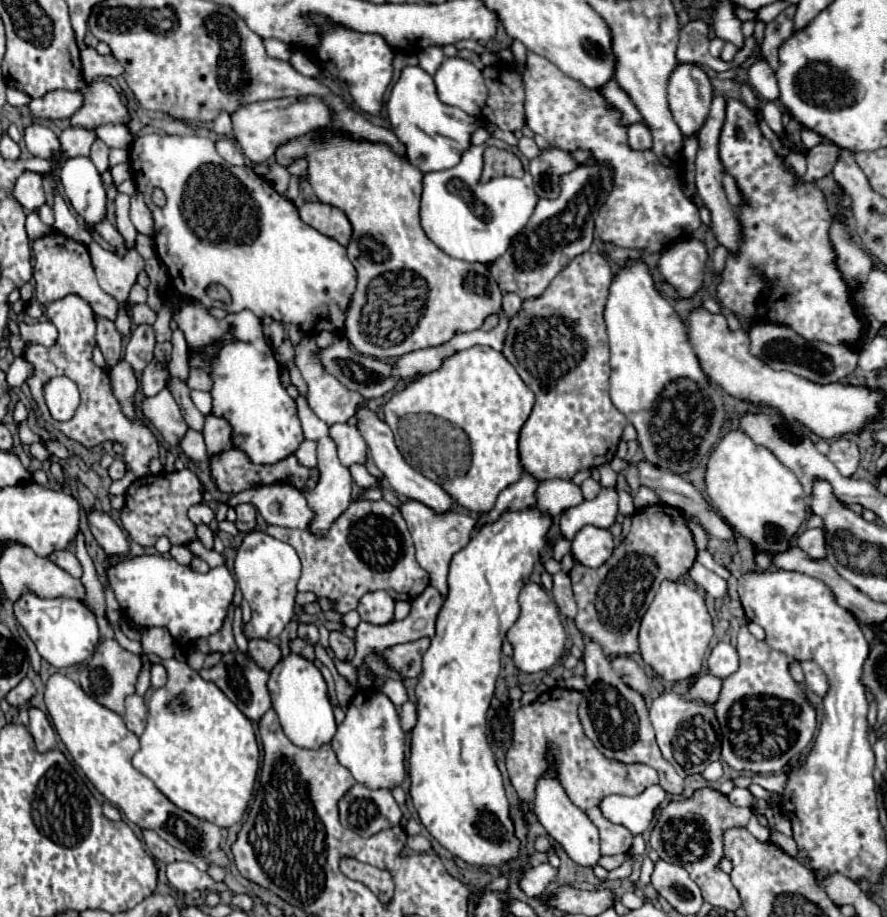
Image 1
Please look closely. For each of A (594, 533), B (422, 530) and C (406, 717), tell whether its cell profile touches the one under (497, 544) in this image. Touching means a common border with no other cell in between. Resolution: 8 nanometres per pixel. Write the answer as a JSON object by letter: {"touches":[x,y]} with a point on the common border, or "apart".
{"A":"apart","B":{"touches":[451,560]},"C":{"touches":[417,714]}}

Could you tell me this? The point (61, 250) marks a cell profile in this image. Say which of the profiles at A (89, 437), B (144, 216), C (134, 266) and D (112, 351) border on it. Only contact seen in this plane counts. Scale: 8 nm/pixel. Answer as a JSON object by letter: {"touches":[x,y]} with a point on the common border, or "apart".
{"A":{"touches":[77,295]},"B":"apart","C":{"touches":[99,284]},"D":{"touches":[105,317]}}

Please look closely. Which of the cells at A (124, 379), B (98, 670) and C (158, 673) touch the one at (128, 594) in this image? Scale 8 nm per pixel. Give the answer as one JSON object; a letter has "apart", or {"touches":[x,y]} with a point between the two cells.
{"A":"apart","B":"apart","C":"apart"}

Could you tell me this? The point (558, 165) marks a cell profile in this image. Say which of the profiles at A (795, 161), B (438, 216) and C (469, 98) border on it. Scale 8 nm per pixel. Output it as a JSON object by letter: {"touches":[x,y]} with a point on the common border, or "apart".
{"A":"apart","B":{"touches":[532,180]},"C":"apart"}

